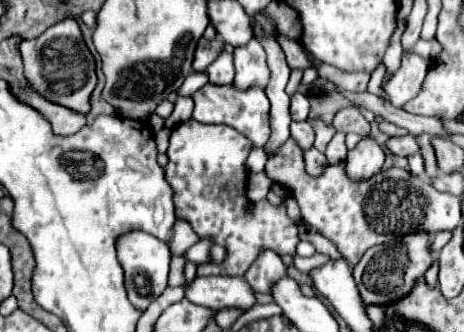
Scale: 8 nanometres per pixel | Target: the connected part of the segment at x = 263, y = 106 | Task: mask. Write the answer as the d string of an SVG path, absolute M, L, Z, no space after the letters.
M205 84L193 94L195 110L191 114L193 120L205 122L205 124L227 124L245 134L253 146L265 146L271 134L269 126L270 102L265 96L265 90L261 88L249 88L249 90L237 90L233 84L225 86L213 86Z

